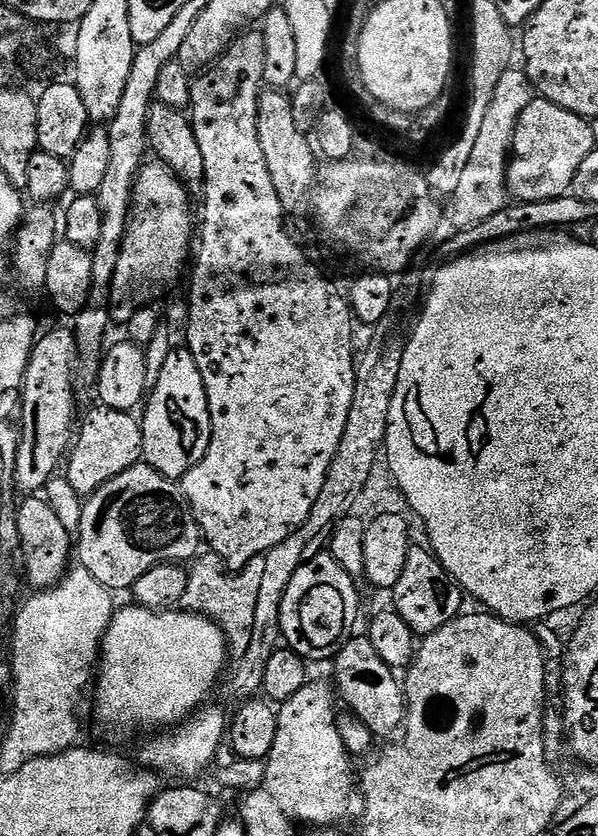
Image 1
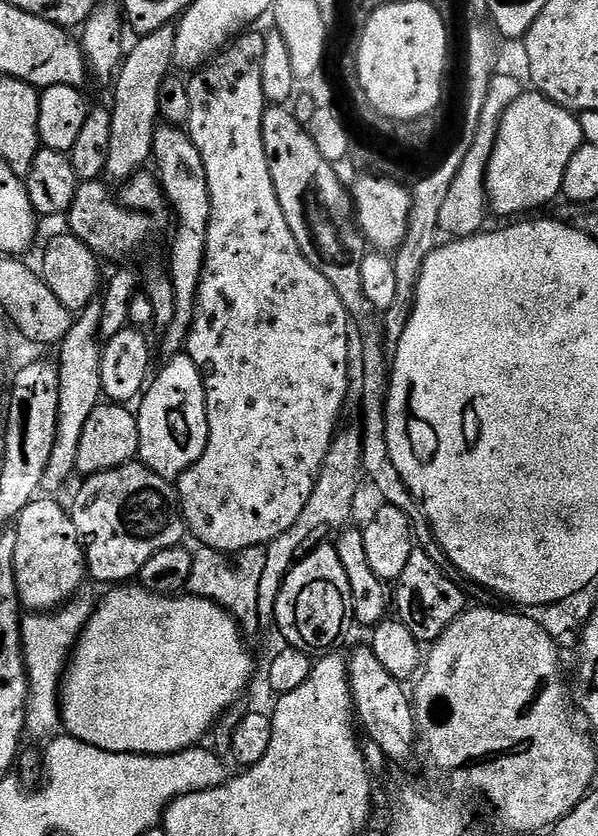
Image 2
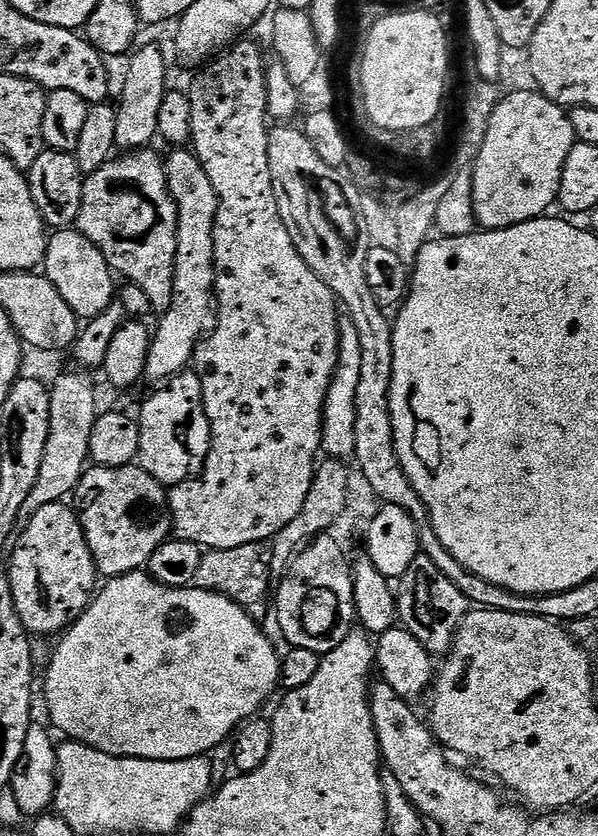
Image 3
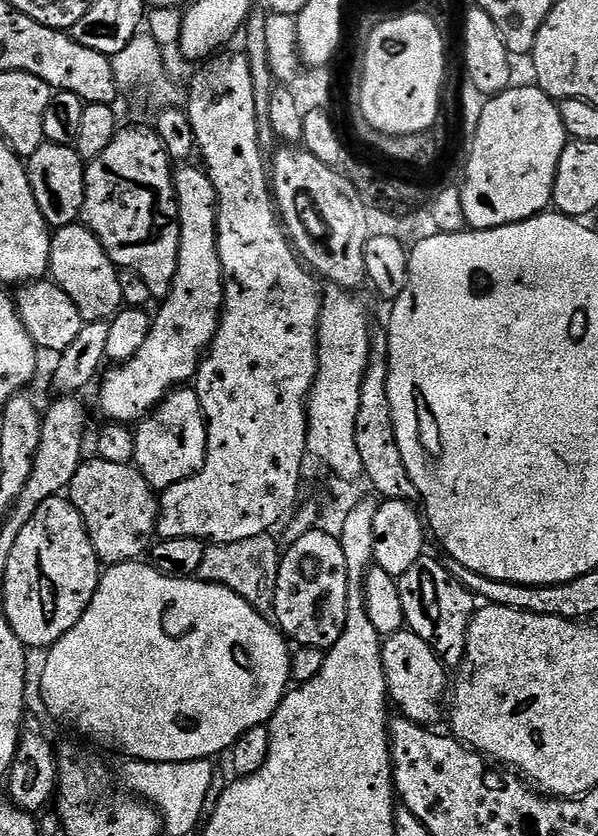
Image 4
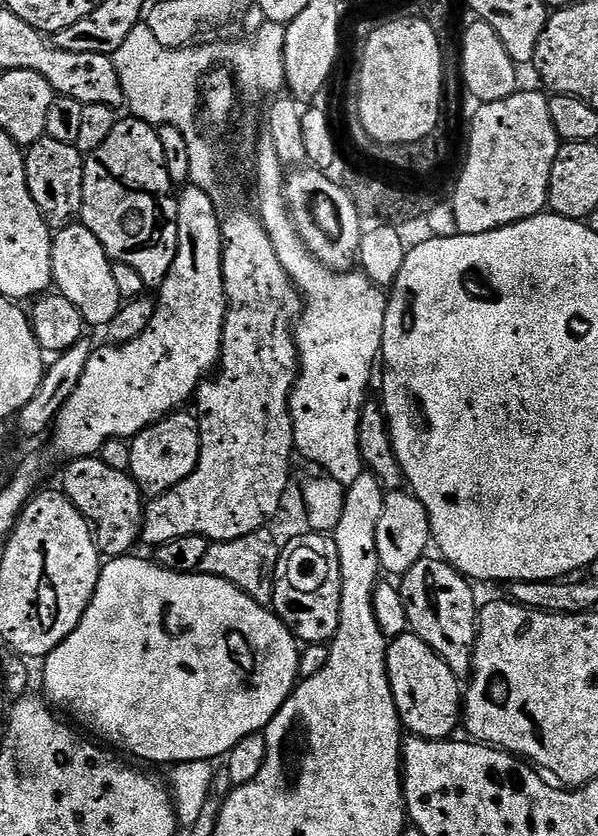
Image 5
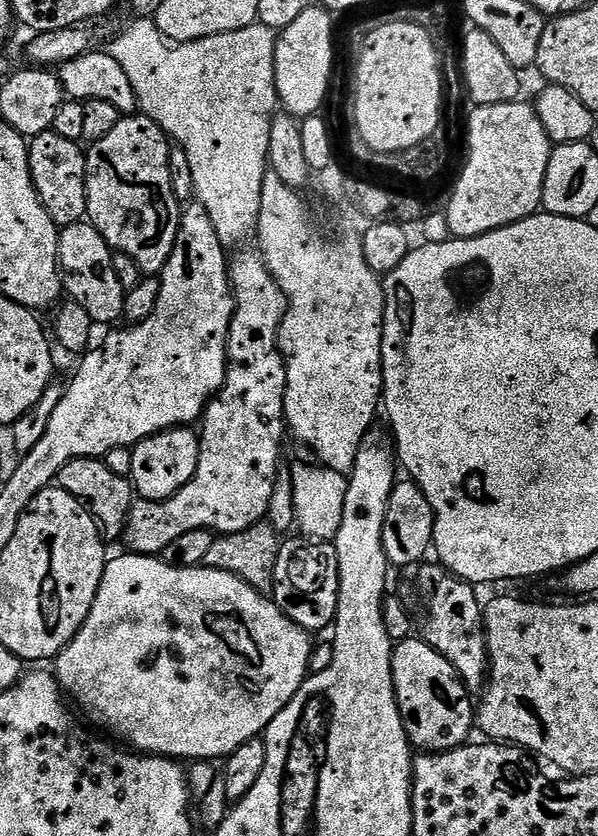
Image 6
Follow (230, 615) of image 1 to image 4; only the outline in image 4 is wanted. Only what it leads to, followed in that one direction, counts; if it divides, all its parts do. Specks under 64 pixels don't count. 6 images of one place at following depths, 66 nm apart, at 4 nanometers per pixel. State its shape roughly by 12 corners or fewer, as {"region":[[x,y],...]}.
{"region":[[275,535],[209,543],[199,579],[254,610],[275,606]]}

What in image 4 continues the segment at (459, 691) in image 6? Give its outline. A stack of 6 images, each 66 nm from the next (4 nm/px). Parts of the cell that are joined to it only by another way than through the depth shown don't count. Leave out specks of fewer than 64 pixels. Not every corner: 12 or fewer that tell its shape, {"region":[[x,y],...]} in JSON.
{"region":[[411,630],[383,641],[399,715],[435,725],[450,676]]}

